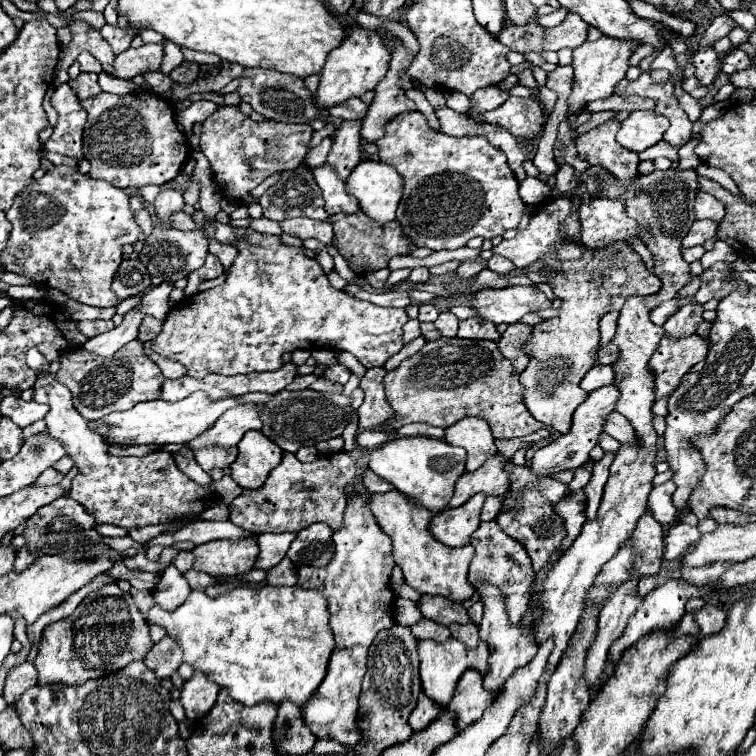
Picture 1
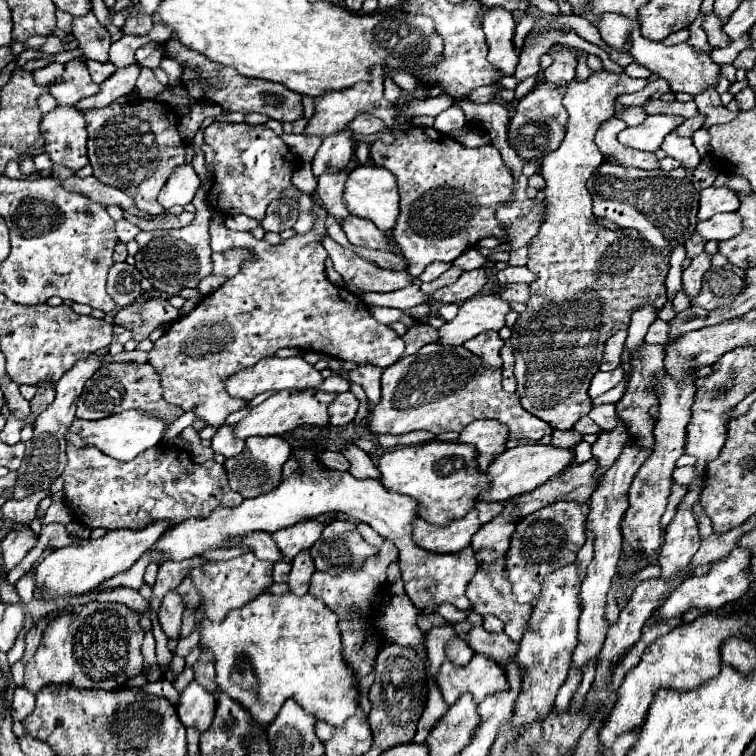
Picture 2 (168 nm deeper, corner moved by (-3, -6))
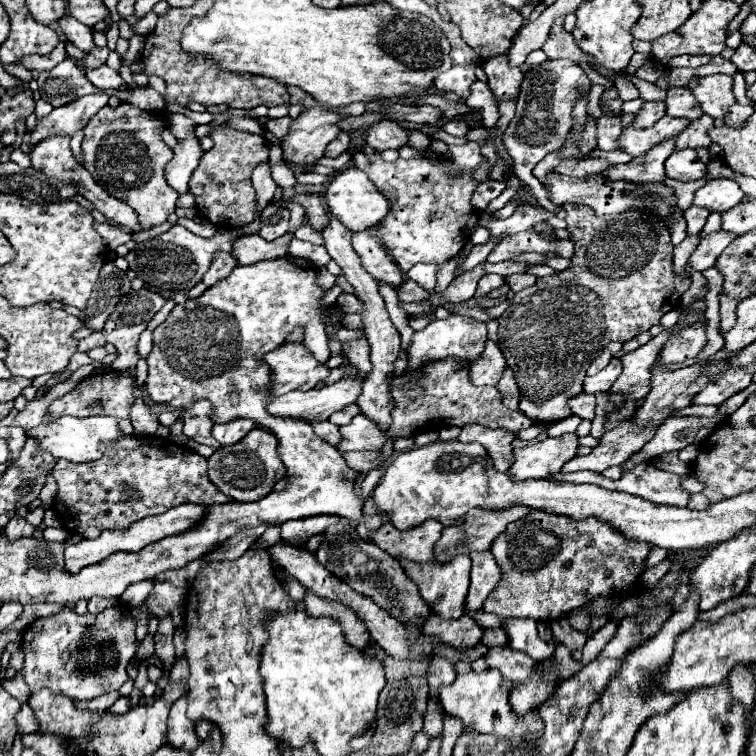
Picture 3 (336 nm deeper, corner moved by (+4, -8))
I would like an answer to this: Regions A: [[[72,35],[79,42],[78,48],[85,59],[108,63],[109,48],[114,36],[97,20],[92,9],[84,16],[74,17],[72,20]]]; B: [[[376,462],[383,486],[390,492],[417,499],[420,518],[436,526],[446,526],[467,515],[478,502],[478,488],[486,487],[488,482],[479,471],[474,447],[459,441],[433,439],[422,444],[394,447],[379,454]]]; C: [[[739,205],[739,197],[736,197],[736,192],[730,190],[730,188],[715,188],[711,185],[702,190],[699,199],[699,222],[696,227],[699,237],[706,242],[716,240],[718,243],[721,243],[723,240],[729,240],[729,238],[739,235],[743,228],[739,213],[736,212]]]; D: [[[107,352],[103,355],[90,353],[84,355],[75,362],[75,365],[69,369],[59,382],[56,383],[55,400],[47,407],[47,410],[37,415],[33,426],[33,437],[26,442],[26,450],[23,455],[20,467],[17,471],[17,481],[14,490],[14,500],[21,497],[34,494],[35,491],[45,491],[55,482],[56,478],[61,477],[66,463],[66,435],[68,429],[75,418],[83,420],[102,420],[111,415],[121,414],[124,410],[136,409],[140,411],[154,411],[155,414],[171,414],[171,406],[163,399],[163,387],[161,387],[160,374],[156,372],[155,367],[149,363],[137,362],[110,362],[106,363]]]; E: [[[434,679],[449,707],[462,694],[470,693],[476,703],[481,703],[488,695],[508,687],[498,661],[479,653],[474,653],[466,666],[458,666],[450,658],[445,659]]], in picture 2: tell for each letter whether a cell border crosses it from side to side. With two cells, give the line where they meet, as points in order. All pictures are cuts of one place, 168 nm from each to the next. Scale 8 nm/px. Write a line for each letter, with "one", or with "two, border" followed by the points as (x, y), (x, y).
A: one
B: one
C: two, border (735, 212), (715, 213), (699, 221)
D: two, border (104, 361), (85, 381), (76, 399), (76, 417)
E: one

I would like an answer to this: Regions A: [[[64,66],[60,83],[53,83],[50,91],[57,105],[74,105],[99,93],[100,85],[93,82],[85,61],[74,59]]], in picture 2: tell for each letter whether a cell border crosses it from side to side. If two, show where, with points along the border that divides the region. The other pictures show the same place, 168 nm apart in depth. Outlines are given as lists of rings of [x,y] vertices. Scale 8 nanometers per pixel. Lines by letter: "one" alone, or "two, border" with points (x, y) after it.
A: one

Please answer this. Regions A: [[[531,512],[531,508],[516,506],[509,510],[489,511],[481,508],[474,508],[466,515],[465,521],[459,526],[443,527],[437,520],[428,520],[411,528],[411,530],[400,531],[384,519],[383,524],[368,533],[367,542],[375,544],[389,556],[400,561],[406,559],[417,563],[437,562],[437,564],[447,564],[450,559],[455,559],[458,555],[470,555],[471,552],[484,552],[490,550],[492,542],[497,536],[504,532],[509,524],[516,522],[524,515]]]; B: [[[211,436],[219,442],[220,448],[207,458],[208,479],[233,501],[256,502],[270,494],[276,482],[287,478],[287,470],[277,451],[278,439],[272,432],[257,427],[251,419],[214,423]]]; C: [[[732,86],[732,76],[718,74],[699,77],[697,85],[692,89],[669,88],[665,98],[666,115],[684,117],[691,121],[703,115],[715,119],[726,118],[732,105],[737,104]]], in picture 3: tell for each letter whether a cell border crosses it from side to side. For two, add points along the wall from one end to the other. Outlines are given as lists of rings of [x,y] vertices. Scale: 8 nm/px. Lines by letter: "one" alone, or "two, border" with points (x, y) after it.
A: two, border (443, 527), (432, 547), (433, 560)
B: two, border (256, 427), (234, 443), (220, 446)
C: two, border (691, 89), (692, 95), (700, 104), (705, 114)

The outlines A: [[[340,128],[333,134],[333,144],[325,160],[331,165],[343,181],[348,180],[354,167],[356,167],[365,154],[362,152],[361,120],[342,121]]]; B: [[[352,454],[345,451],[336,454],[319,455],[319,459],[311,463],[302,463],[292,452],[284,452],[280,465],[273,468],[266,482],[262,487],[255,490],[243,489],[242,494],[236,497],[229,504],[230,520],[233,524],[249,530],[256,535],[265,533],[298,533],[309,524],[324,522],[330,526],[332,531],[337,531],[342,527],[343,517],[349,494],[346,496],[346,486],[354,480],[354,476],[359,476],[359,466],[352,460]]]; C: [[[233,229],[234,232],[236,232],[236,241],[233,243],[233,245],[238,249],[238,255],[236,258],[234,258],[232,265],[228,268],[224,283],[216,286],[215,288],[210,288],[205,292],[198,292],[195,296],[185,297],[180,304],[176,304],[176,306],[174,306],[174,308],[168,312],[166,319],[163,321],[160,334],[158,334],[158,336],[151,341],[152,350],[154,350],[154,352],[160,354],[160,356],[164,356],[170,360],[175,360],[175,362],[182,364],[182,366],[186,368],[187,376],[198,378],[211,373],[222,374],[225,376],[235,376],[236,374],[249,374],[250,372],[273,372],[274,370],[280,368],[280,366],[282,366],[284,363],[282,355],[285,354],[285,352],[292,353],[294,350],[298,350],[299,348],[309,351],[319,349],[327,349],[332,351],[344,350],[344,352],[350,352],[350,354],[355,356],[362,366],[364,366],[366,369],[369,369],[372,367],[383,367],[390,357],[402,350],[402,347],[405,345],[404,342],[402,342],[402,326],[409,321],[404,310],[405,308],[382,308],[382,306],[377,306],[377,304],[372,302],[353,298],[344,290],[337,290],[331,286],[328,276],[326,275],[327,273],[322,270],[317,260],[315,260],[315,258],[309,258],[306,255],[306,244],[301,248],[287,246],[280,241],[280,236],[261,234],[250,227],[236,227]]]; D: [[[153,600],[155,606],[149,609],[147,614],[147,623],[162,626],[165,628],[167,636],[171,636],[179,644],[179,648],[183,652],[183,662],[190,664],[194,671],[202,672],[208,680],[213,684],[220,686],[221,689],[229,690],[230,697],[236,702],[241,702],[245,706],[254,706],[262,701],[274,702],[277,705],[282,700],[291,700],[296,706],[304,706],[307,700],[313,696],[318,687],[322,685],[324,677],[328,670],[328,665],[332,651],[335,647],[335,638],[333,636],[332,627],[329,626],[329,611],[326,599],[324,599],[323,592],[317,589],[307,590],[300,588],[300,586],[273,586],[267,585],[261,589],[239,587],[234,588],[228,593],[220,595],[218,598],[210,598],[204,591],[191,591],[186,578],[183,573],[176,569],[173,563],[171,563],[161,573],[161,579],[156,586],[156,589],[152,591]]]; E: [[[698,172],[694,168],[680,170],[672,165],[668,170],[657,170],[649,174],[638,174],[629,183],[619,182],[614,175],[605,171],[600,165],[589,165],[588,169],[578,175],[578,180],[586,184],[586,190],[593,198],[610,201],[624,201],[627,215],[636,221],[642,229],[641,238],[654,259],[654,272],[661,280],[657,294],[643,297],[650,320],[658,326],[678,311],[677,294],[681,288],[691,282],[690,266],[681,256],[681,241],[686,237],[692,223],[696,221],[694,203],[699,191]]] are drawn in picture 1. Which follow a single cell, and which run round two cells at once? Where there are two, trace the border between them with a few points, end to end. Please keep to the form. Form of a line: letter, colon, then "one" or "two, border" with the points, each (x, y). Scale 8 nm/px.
A: one
B: one
C: one
D: two, border (190, 590), (185, 600), (171, 611), (165, 610), (157, 604), (155, 605)
E: two, border (676, 298), (673, 297), (666, 302), (662, 302), (650, 311)

